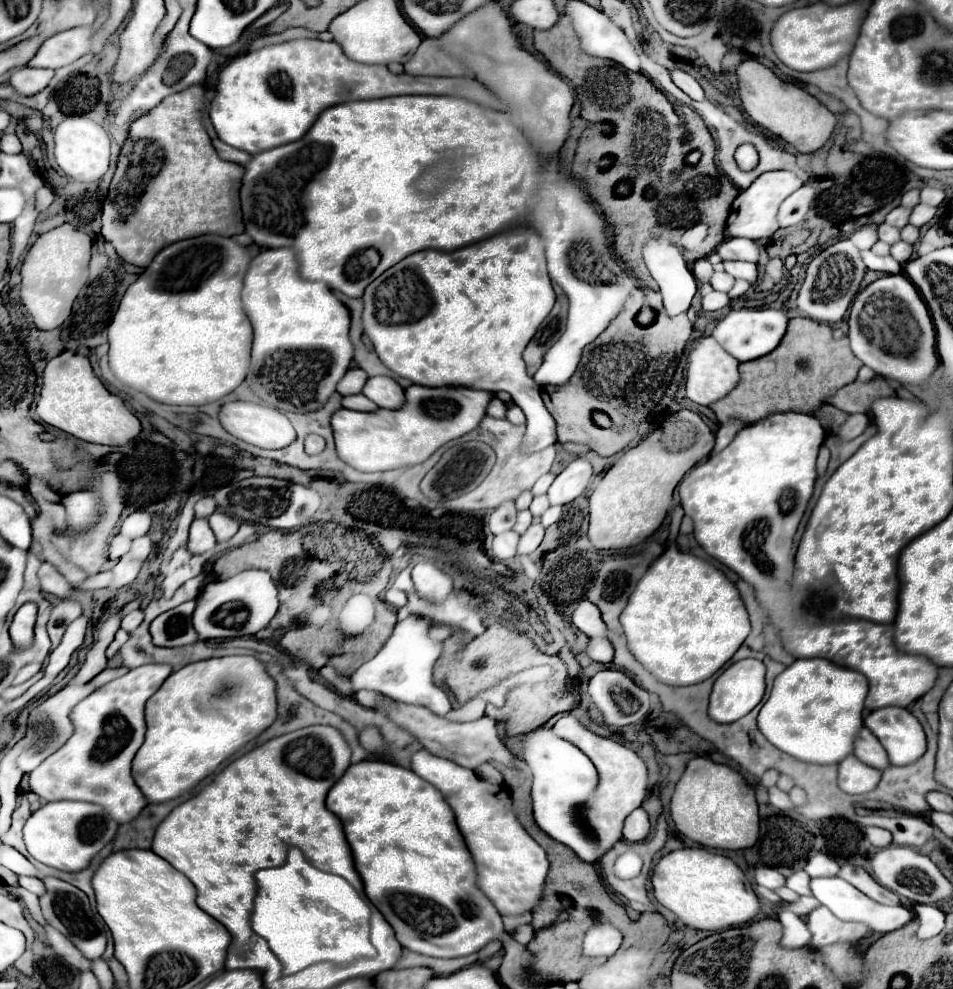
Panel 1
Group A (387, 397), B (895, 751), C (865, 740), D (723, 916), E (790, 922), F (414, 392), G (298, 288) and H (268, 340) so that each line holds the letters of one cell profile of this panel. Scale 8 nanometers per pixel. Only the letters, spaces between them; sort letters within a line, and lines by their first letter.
A
B
C
D
E
F
G H

